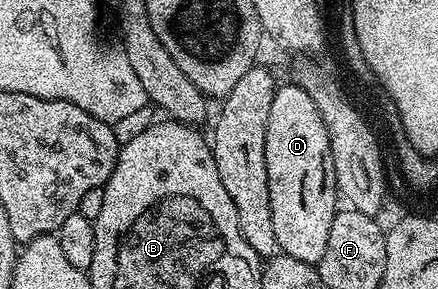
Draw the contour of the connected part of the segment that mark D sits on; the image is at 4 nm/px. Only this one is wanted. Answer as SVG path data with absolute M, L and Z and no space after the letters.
M300 84L278 85L271 100L271 112L267 112L267 188L271 192L271 225L275 228L275 240L280 253L295 256L295 260L317 263L327 252L327 236L331 232L331 220L339 209L339 191L332 166L326 119Z

